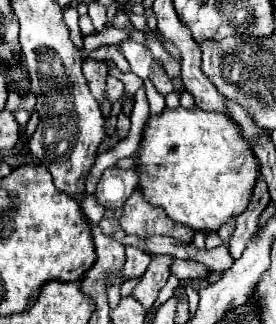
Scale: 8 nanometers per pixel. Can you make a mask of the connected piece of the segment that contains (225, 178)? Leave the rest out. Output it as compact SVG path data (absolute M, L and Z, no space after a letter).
M166 107L160 115L150 115L142 129L142 141L134 159L134 167L140 175L138 189L144 199L154 207L162 207L170 219L194 231L218 231L232 217L238 217L246 209L252 187L258 179L258 159L244 141L238 123L224 117L224 113L208 113L198 107Z

